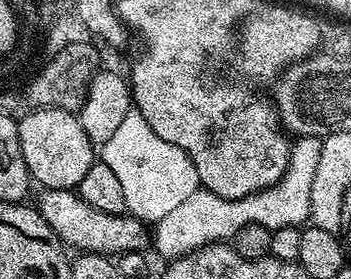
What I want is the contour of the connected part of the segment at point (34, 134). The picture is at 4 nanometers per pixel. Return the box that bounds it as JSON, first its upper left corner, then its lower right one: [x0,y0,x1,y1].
[17,107,96,191]

